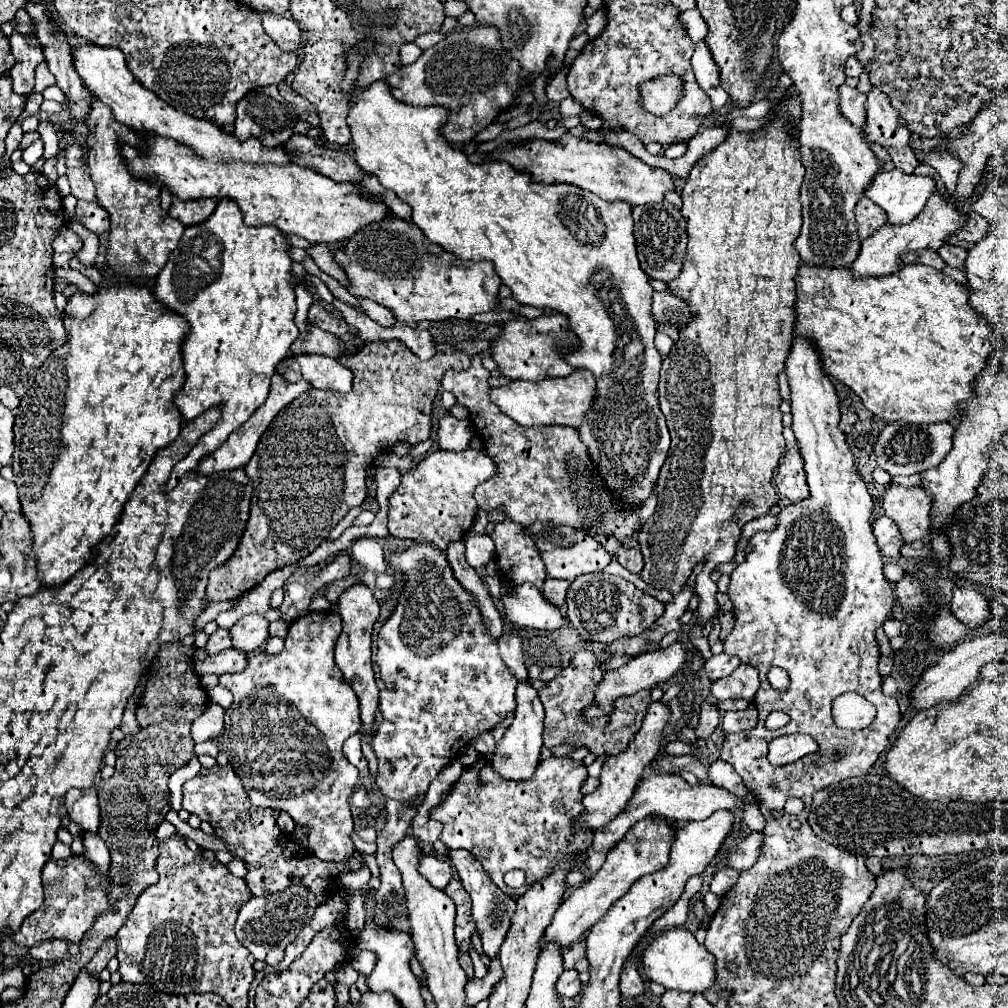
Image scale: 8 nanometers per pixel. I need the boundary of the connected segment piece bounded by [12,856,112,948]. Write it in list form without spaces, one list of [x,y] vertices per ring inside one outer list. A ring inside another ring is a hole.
[[[70,856],[66,860],[50,860],[42,870],[42,884],[44,884],[44,904],[36,912],[32,912],[18,932],[12,934],[12,940],[22,946],[36,946],[48,938],[62,938],[66,942],[80,942],[86,930],[94,924],[96,916],[110,908],[108,904],[108,888],[110,878],[108,874],[100,874],[88,860],[82,856]]]

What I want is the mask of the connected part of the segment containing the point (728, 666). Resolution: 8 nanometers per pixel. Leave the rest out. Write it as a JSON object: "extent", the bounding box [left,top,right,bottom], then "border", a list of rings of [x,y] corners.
{"extent":[704,654,740,682],"border":[[[718,654],[718,656],[712,656],[710,660],[704,662],[704,674],[714,682],[714,680],[720,680],[728,674],[732,674],[732,670],[740,666],[740,660],[736,656],[728,656],[728,654]]]}

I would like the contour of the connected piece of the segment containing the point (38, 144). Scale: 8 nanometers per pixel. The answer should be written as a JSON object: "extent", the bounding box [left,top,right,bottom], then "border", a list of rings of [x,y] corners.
{"extent":[22,140,42,166],"border":[[[34,140],[26,150],[22,150],[22,160],[32,166],[38,162],[38,158],[42,156],[42,140]]]}

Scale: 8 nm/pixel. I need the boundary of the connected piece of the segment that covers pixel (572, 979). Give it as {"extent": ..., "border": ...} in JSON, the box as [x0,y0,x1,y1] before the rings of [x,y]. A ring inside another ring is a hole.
{"extent":[556,970,582,998],"border":[[[566,970],[560,974],[558,982],[556,982],[556,992],[558,996],[564,998],[574,998],[580,994],[582,983],[578,980],[578,972],[576,970]]]}

